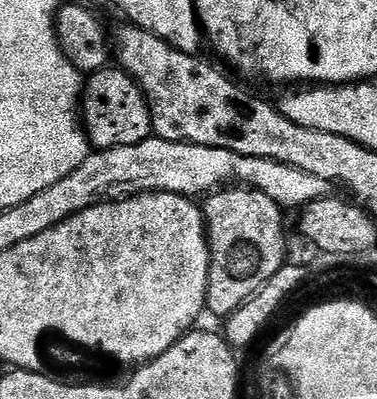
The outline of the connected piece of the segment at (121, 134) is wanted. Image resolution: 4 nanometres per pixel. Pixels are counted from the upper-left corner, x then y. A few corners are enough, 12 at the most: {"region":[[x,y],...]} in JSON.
{"region":[[121,69],[85,80],[91,148],[152,135],[146,94]]}

